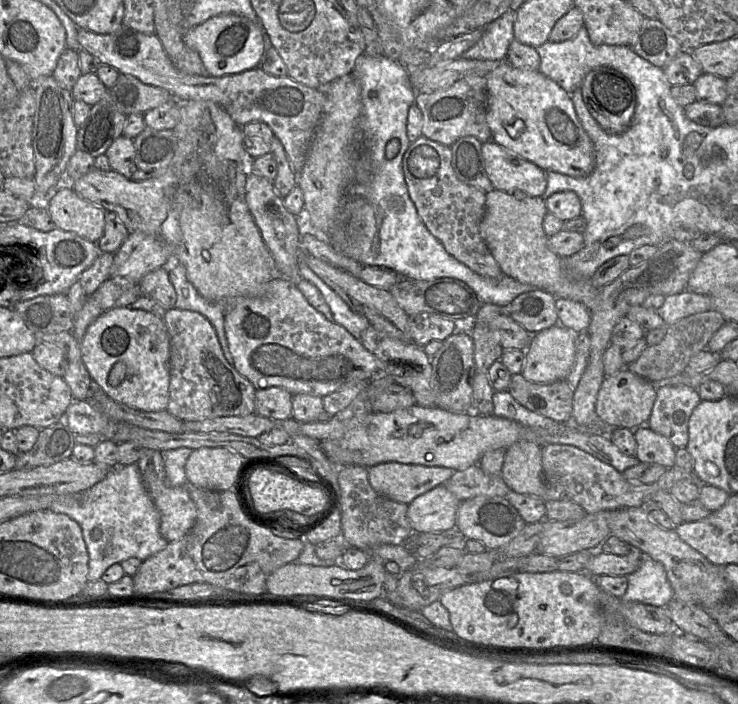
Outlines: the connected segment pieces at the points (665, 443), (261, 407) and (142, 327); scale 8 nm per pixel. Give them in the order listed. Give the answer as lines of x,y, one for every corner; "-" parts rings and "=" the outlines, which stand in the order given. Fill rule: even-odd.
648,425
633,431
637,442
635,456
640,462
657,463
667,469
675,466
676,448
665,436
653,431
=
280,387
258,389
255,392
254,414
275,420
290,419
292,397
293,395
=
118,307
104,311
87,328
80,342
80,351
91,379
109,398
129,408
146,412
167,409
170,385
170,338
162,318
131,307

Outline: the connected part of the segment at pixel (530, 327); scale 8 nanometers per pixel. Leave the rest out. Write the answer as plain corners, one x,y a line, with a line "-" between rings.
534,289
518,295
507,307
507,313
533,335
559,323
555,302
552,294

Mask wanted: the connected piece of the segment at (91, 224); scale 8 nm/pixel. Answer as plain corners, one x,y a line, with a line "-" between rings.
70,185
56,187
46,209
56,228
93,243
103,235
107,211
82,198

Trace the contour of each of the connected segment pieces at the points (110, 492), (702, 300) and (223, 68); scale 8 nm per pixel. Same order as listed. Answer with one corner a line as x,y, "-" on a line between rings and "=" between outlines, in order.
137,463
119,465
111,468
107,476
88,490
72,495
79,495
76,503
62,504
54,502
50,510
69,516
81,527
84,542
89,555
87,580
95,582
111,565
136,557
142,561
162,551
169,544
160,534
160,515
149,496
141,477
=
684,290
678,294
665,296
665,301
656,312
662,317
666,326
679,320
712,309
709,295
703,295
=
223,14
212,17
191,29
186,29
184,43
186,47
198,53
208,75
221,77
261,66
265,33
258,24
243,16

